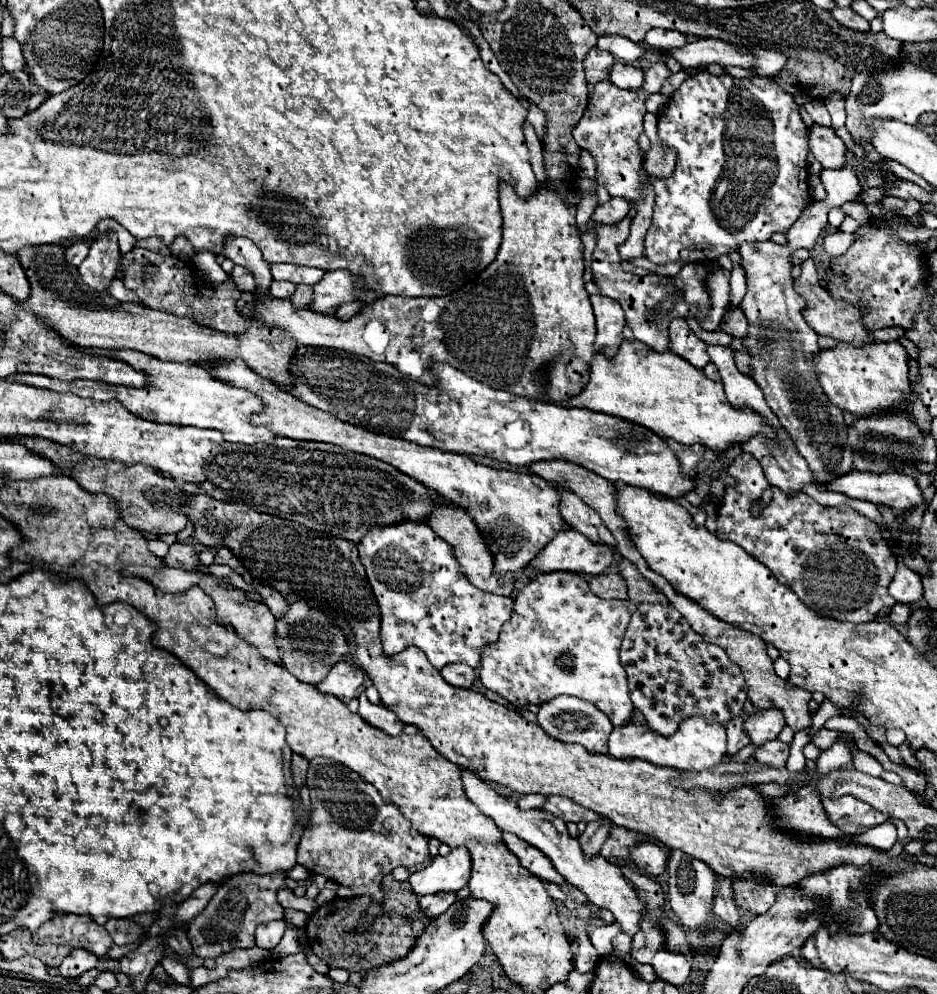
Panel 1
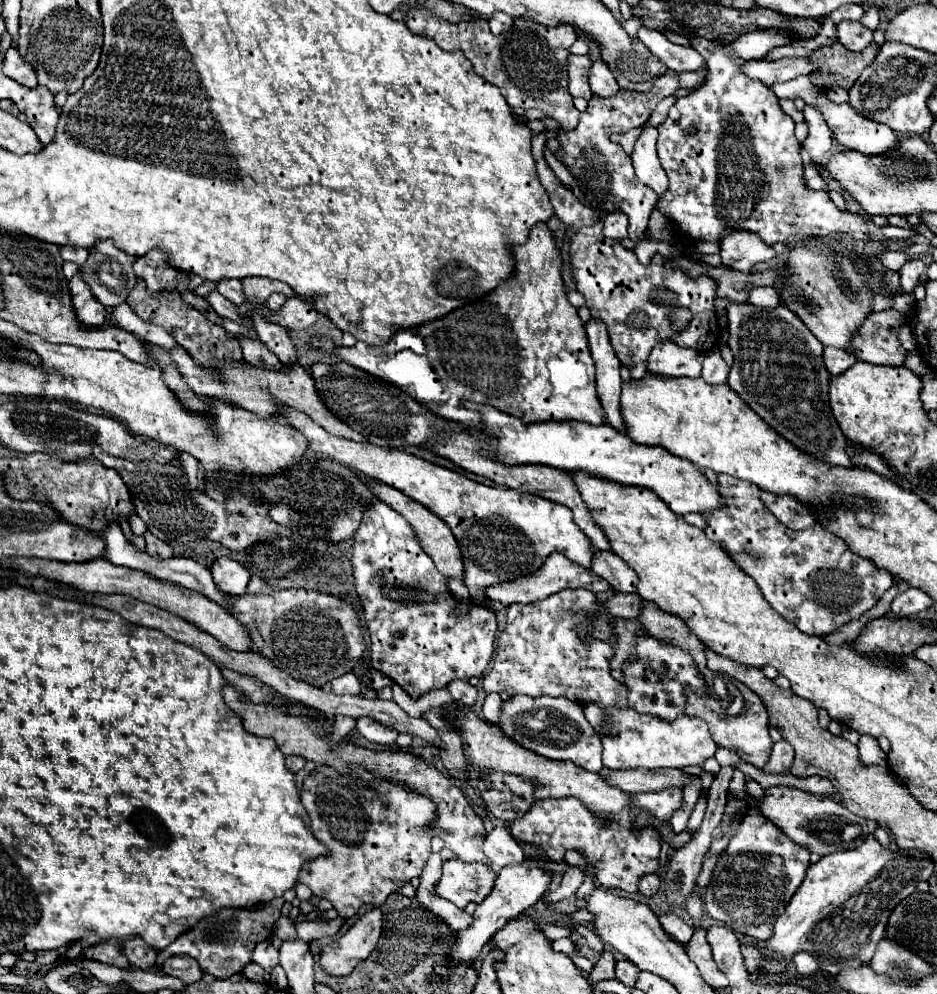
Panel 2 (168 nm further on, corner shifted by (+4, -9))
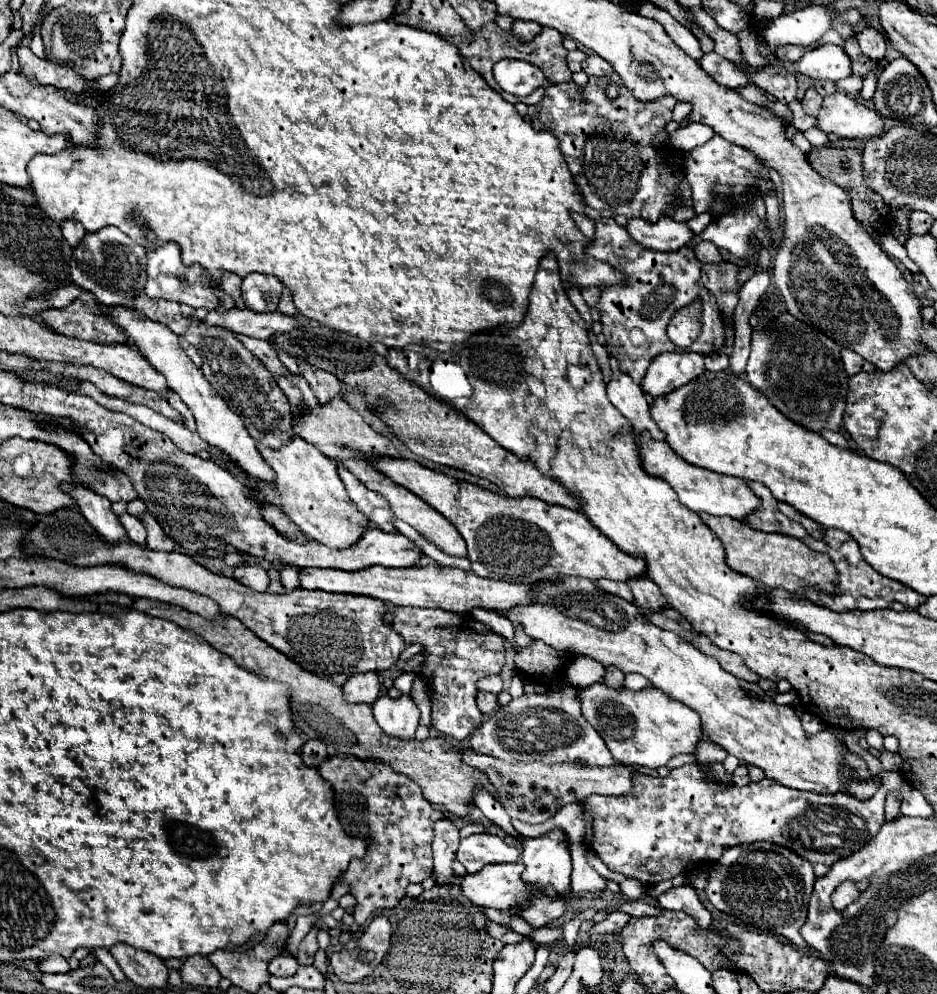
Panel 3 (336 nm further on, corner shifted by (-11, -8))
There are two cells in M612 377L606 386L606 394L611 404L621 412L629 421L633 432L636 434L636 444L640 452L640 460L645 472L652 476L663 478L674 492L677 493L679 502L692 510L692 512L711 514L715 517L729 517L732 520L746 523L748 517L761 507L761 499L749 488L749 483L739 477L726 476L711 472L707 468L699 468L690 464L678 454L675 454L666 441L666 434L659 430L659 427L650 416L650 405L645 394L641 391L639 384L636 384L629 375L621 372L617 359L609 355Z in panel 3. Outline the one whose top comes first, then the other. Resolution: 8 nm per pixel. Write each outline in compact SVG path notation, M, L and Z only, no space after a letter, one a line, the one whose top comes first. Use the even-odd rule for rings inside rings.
M609 355L608 358L612 377L606 386L606 394L611 404L629 421L636 436L647 431L653 439L666 441L666 434L659 430L650 416L650 405L639 384L636 384L629 375L621 372L614 356Z
M647 431L637 435L636 444L638 444L640 460L645 472L663 478L677 493L679 502L692 512L705 512L711 516L729 517L740 523L746 523L748 517L761 507L761 499L749 488L747 480L694 466L675 454L667 441L655 440L648 435Z

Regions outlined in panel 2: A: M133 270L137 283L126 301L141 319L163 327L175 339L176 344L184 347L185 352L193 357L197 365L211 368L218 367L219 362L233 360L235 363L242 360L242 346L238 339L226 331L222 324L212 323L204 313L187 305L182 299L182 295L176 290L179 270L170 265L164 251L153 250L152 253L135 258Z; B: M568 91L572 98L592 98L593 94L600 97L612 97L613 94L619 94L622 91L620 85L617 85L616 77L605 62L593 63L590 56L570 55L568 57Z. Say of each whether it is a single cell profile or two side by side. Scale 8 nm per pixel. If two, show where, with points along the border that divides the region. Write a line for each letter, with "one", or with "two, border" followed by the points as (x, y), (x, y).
A: two, border (137, 278), (144, 283), (149, 292), (169, 291), (175, 288)
B: two, border (593, 63), (588, 69), (587, 75), (589, 89), (592, 94)

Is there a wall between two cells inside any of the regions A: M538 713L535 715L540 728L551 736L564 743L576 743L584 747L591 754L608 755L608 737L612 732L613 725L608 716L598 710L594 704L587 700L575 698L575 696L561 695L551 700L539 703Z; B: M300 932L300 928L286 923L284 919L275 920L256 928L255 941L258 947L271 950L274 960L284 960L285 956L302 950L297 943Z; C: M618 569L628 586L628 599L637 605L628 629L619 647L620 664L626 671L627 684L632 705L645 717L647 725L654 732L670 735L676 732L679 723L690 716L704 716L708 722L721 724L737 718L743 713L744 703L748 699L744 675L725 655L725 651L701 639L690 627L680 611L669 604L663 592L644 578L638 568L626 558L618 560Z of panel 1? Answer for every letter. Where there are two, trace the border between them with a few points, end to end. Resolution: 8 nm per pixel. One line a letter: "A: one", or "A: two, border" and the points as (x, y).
A: one
B: two, border (287, 923), (281, 939), (271, 950)
C: two, border (668, 604), (642, 602), (637, 605)

